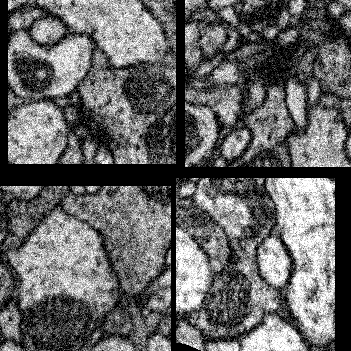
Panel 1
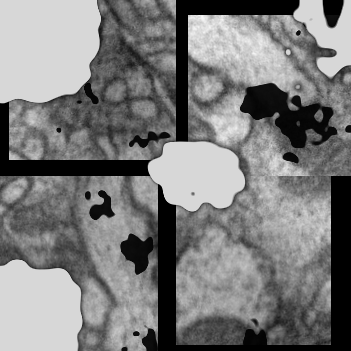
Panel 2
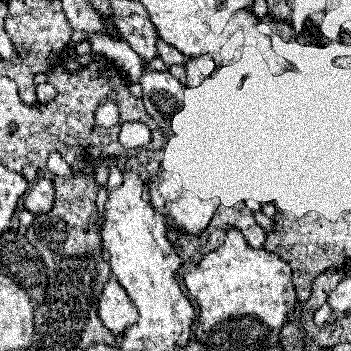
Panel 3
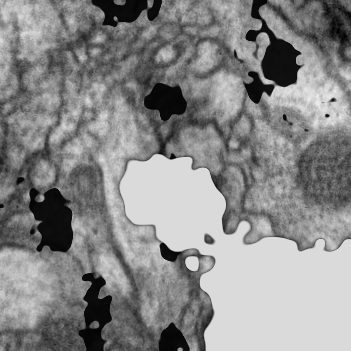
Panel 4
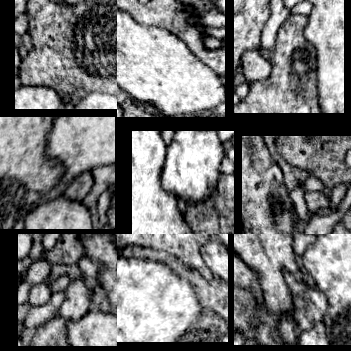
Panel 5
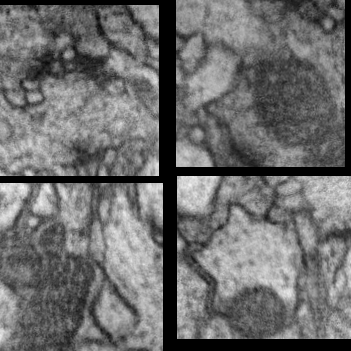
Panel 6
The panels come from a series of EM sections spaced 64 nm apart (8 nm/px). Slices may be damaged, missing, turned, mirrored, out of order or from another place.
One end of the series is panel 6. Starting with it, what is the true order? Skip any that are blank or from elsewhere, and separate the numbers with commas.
6, 3, 2, 1, 4, 5

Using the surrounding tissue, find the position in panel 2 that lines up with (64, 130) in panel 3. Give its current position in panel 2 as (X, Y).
(73, 114)

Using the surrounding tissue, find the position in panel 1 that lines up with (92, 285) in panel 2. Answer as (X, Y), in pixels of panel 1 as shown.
(279, 248)

